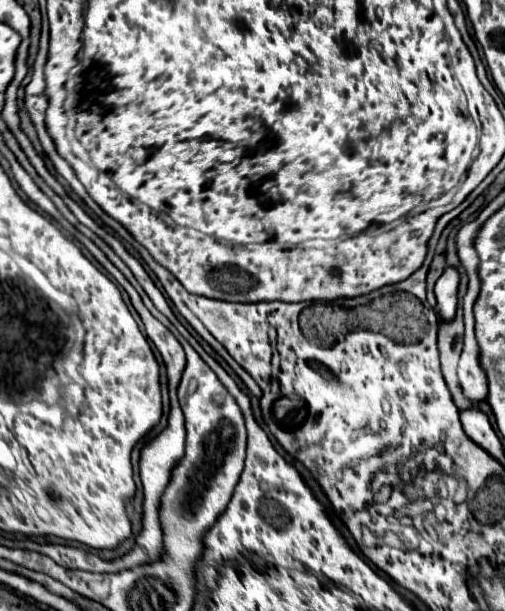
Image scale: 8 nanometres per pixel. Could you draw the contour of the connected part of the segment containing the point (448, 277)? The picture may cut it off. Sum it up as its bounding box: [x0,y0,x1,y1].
[434,268,460,322]

